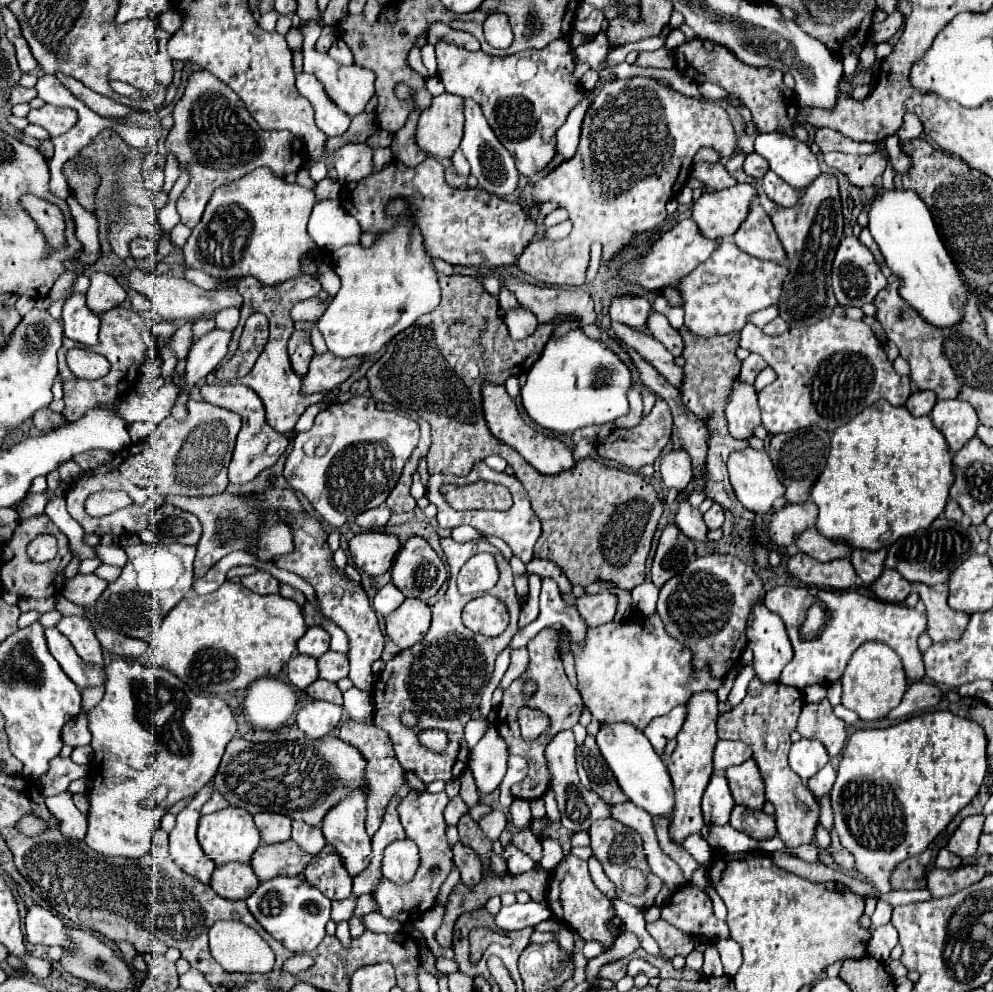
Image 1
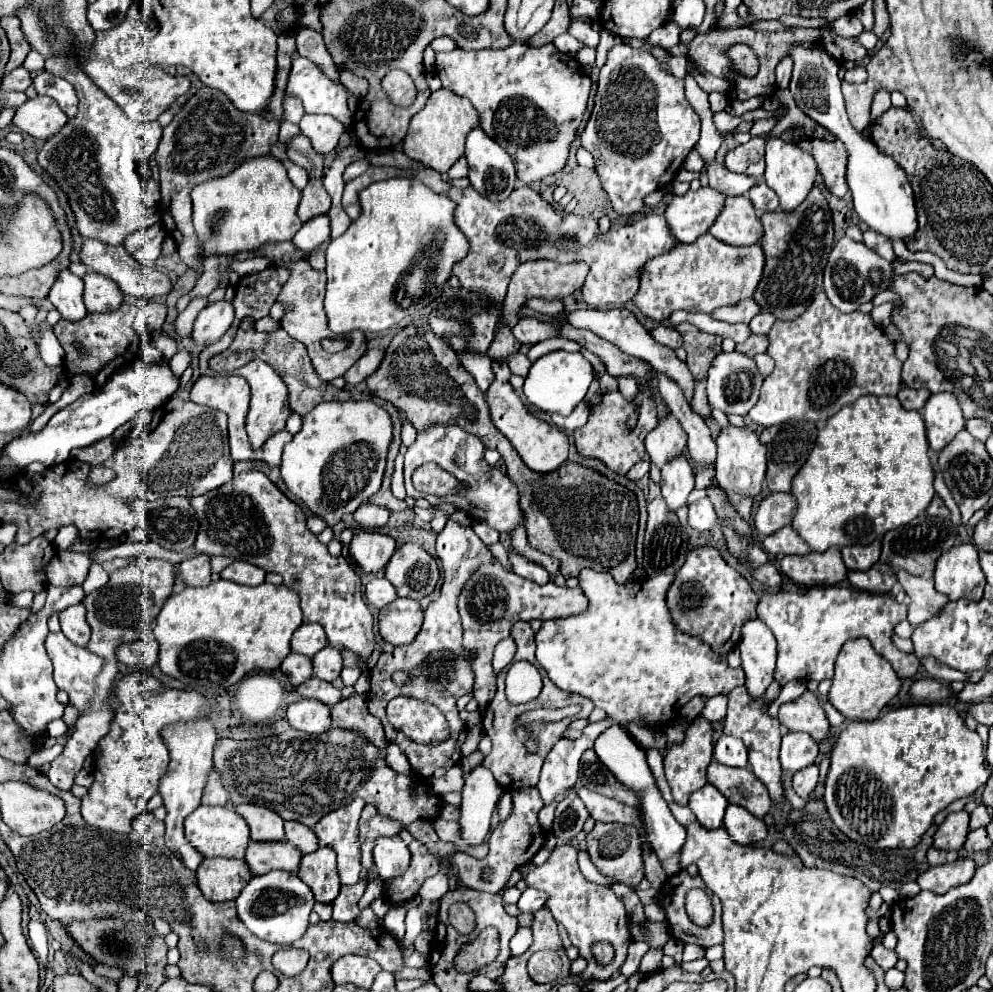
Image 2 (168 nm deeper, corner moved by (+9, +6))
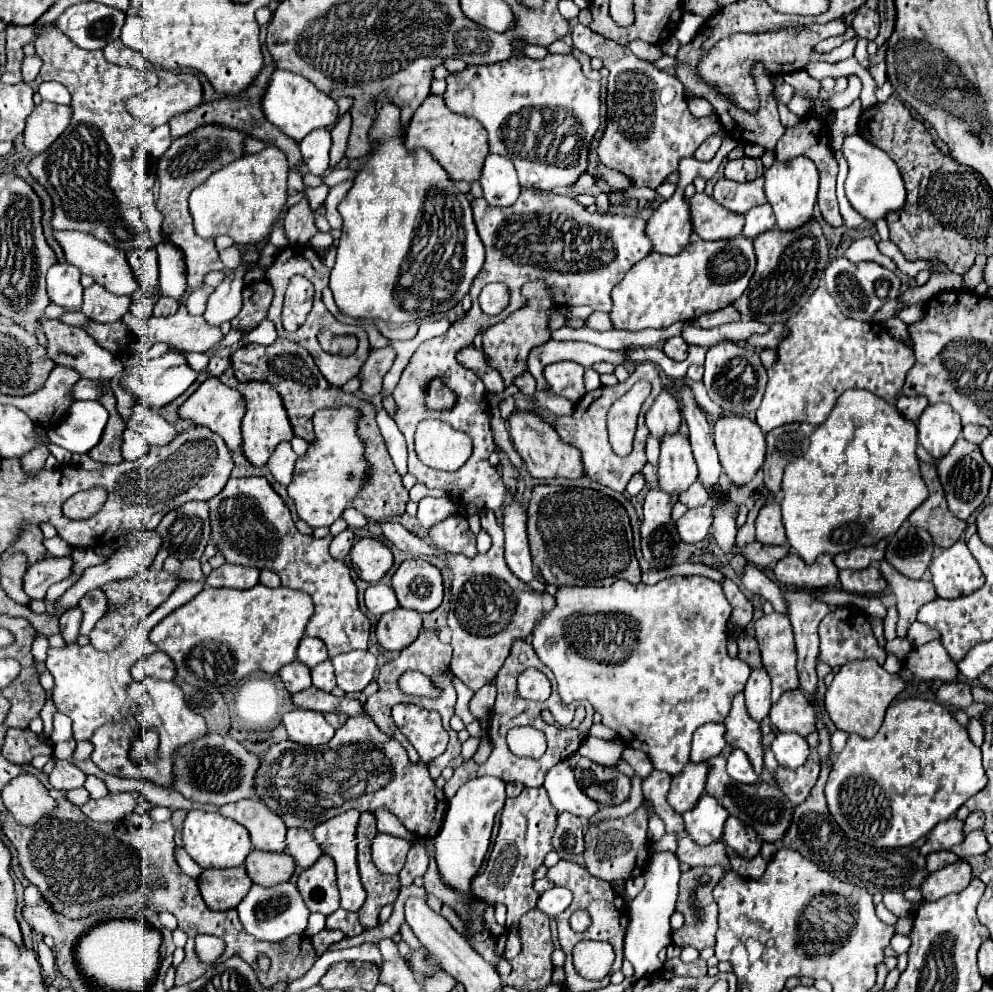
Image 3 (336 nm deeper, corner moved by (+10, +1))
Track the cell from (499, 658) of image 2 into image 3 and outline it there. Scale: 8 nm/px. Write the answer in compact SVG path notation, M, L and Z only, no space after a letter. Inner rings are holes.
M491 679L489 683L485 683L471 699L469 703L469 709L471 713L475 715L477 721L481 721L483 717L489 715L489 711L493 709L493 703L495 703L495 697L497 697L497 679Z

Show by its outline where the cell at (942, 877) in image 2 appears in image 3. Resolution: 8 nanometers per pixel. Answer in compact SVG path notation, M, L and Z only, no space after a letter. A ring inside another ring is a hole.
M965 859L955 861L953 865L947 865L935 873L929 873L927 879L921 885L921 893L925 901L937 901L939 897L945 897L949 893L957 893L965 889L973 879L971 865Z

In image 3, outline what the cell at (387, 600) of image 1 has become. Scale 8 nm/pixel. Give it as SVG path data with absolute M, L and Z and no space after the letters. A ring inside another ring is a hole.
M373 583L365 591L365 605L375 617L381 617L383 613L397 609L399 601L395 597L395 591L389 585Z

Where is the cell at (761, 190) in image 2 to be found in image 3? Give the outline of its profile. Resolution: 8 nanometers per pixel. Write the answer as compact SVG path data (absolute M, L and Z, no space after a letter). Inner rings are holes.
M769 203L757 205L745 213L745 229L743 229L745 237L753 239L759 233L769 231L773 227L775 227L775 217L773 217L773 209Z

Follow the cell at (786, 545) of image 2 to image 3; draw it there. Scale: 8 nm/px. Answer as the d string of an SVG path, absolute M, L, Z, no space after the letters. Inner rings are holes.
M753 541L749 545L745 545L743 555L747 559L747 563L753 563L757 567L769 567L775 565L779 559L783 559L785 555L789 555L789 547L781 547L781 545L763 545L759 541Z

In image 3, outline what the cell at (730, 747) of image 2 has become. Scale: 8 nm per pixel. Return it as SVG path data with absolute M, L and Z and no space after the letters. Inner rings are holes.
M733 749L727 755L727 771L735 781L741 781L745 785L751 785L751 783L759 781L759 777L755 775L753 767L749 765L749 759L745 757L745 753L741 749Z

